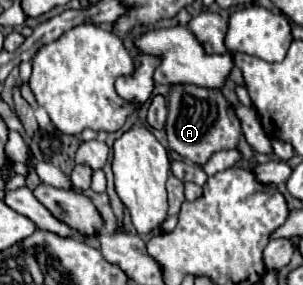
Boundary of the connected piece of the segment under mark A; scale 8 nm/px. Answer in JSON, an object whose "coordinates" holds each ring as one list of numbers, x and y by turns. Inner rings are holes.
{"coordinates":[[174,84,170,86,170,92,166,96,166,134,168,134,168,146,178,152,182,158,194,162,194,164,206,164,206,160,220,150,230,150,238,146,240,138,240,124,238,116,234,114,234,108,228,104,228,100,222,96,220,90,200,88,194,84]]}

